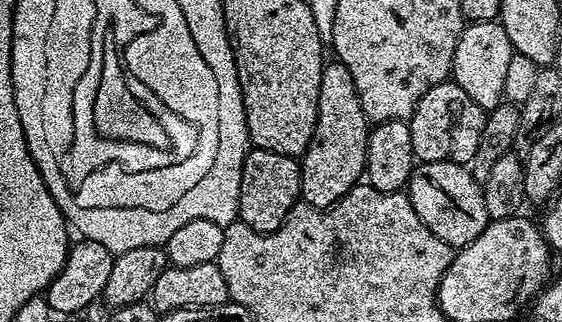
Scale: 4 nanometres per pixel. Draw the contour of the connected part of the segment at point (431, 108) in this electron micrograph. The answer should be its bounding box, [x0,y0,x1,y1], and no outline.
[407,82,486,165]

